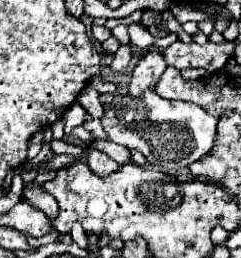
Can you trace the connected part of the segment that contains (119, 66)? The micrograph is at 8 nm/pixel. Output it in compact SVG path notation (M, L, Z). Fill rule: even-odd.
M121 45L119 51L113 55L113 63L111 69L113 71L123 71L131 61L131 45Z

